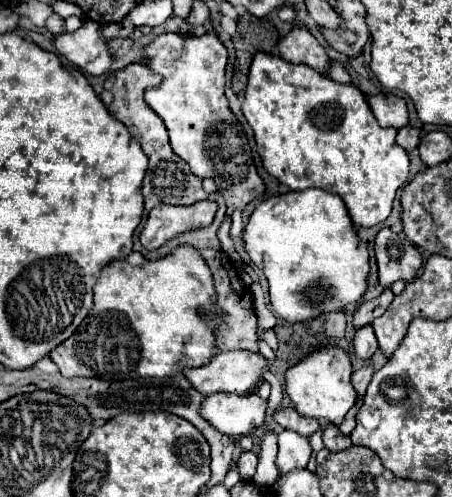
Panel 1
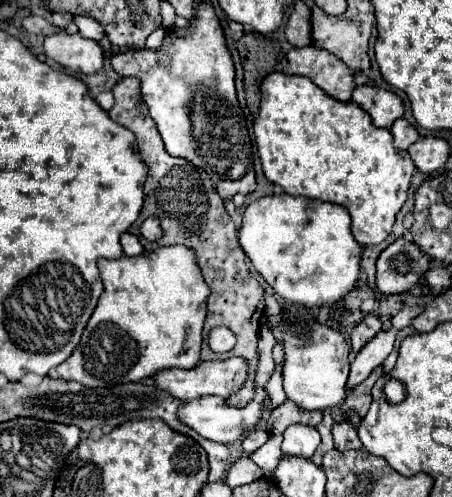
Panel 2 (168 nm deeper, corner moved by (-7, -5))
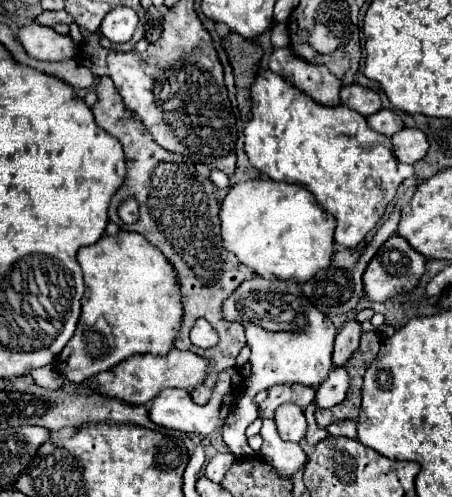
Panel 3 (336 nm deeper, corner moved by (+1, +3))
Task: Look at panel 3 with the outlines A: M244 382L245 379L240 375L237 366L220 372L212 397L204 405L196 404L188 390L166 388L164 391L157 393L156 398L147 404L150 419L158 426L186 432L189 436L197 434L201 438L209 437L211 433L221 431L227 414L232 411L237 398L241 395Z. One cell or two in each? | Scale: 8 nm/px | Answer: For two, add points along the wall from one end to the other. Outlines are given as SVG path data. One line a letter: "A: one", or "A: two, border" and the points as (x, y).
A: one

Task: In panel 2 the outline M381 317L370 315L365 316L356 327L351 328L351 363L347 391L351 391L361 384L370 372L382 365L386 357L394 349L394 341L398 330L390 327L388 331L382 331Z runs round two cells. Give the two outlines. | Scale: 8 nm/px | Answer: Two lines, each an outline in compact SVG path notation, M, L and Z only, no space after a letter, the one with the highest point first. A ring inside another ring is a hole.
M370 313L356 327L351 328L349 343L352 355L360 352L366 343L370 342L378 332L383 330L382 326L384 323L380 319L381 317Z
M390 327L388 331L378 332L360 352L353 354L346 385L347 391L351 391L355 386L361 384L374 368L382 365L382 362L394 349L397 333L398 330L395 327Z

